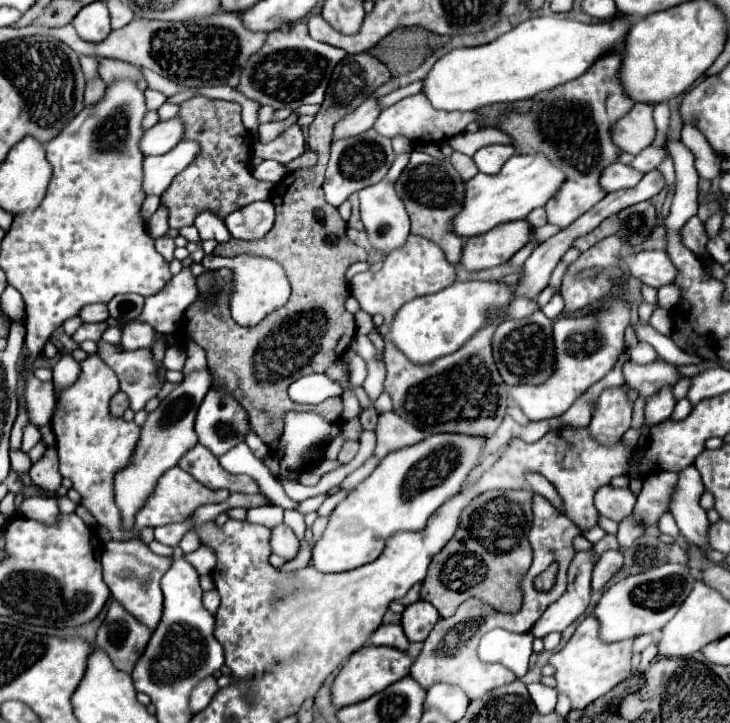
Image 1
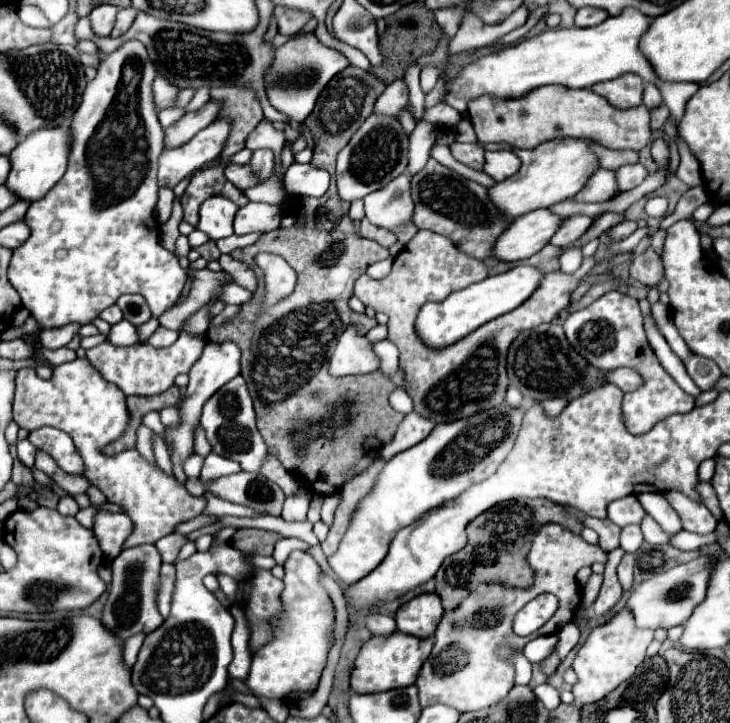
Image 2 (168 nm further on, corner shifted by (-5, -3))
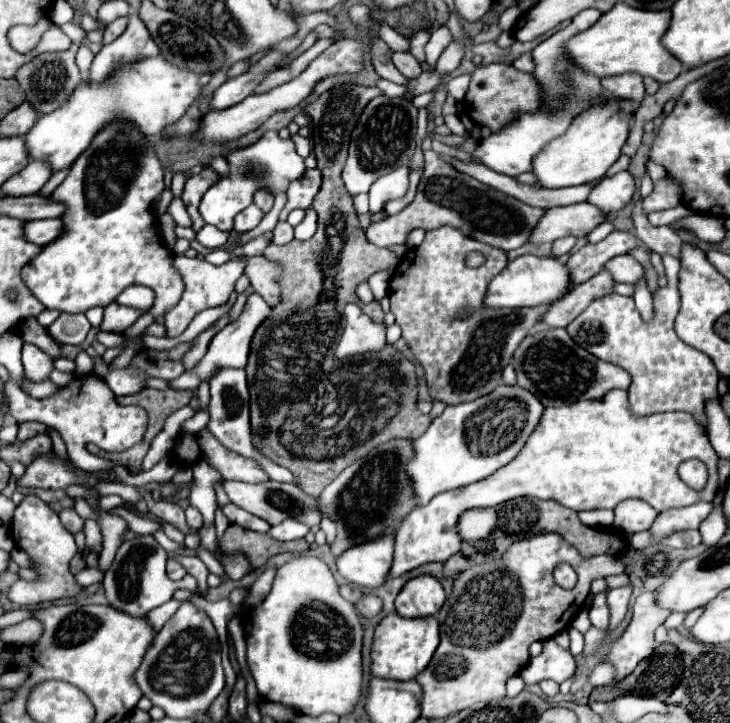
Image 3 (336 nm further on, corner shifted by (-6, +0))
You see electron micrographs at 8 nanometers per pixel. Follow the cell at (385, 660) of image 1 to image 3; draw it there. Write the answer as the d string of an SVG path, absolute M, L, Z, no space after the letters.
M392 612L376 626L372 646L372 674L392 680L412 680L428 666L434 650L438 648L438 642L440 632L434 616L402 618L400 614Z

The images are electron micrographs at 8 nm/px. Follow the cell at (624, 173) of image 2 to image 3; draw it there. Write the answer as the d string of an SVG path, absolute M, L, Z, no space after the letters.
M618 172L616 176L606 176L596 182L588 202L610 214L612 210L624 208L636 190L634 176L630 172Z

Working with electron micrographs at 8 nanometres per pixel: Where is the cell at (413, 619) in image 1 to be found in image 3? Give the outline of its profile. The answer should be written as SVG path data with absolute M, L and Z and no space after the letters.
M422 574L406 582L396 598L396 612L404 618L432 616L446 600L446 592L436 576Z

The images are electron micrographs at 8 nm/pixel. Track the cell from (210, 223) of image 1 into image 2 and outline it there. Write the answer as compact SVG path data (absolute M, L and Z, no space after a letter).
M209 197L203 205L201 205L201 219L197 229L207 233L209 239L217 241L223 237L229 237L233 233L233 217L237 213L237 205L225 197Z

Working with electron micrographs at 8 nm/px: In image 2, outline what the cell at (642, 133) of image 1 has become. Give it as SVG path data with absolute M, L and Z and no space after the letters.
M545 85L521 99L477 97L471 101L467 115L471 117L481 145L509 143L519 149L533 149L535 145L561 135L587 137L607 149L641 151L651 143L651 111L645 105L617 109L589 89L567 89L563 85Z

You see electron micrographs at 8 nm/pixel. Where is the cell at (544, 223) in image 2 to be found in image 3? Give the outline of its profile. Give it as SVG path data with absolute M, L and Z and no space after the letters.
M590 202L550 208L544 214L544 220L538 222L530 242L554 242L564 236L584 238L602 222L606 222L606 214Z

